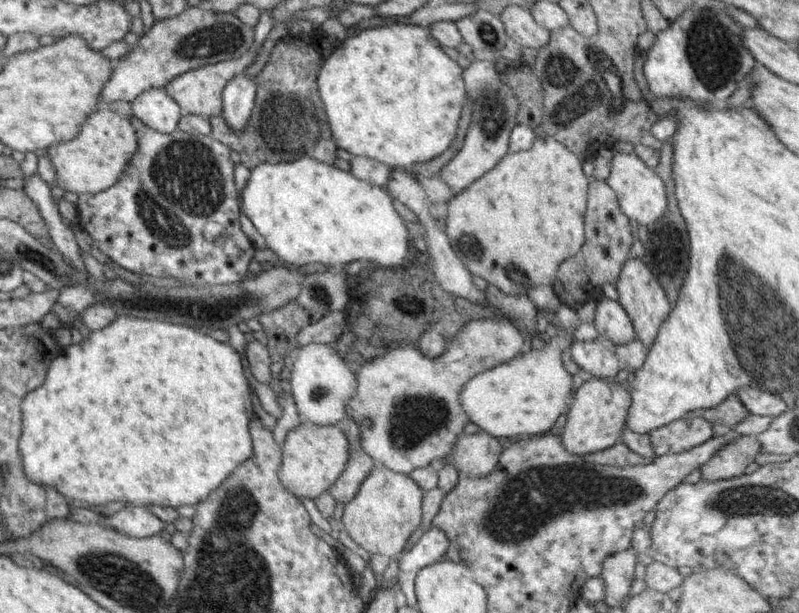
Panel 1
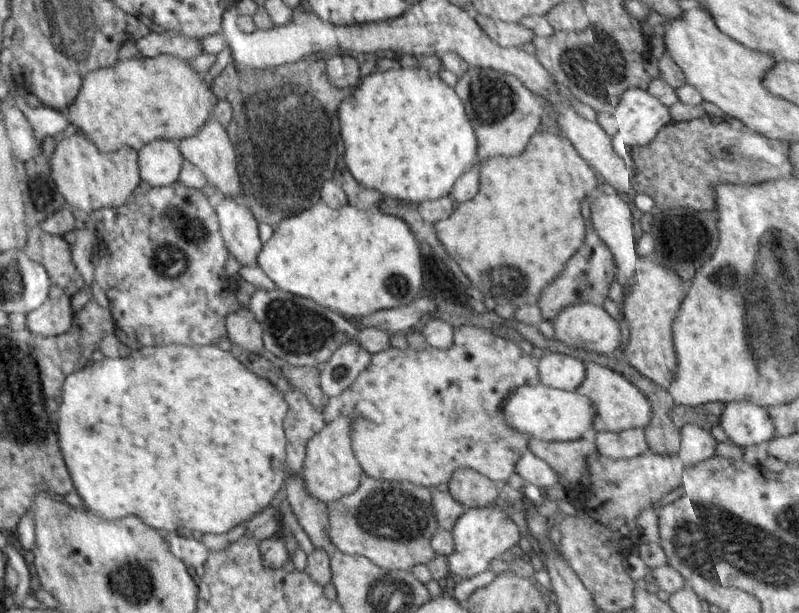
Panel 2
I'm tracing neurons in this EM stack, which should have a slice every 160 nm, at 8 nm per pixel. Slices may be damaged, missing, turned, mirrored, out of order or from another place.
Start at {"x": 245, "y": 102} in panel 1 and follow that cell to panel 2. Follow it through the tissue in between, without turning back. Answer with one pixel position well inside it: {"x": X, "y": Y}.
{"x": 239, "y": 226}

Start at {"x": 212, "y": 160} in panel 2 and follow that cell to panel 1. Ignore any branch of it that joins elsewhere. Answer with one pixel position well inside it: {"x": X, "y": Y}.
{"x": 200, "y": 91}

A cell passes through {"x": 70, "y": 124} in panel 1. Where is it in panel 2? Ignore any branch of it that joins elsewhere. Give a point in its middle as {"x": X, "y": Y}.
{"x": 140, "y": 100}

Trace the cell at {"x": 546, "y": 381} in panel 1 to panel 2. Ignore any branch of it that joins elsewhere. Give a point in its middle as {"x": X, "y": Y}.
{"x": 543, "y": 414}

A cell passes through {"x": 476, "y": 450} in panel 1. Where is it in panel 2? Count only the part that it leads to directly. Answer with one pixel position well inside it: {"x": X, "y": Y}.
{"x": 473, "y": 491}

